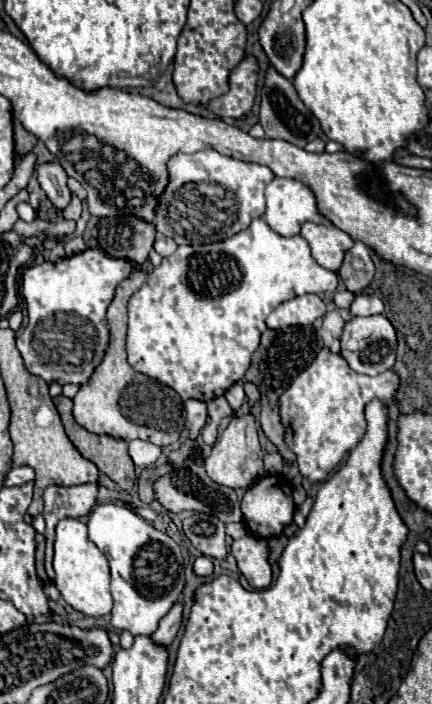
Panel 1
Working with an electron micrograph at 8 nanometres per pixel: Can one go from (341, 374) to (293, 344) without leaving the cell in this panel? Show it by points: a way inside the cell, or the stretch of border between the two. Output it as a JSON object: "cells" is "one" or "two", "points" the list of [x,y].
{"cells":"two","points":[[288,388],[292,381],[295,381],[296,377],[299,377],[299,374],[303,373],[304,369],[307,369],[312,364],[316,355],[325,347]]}

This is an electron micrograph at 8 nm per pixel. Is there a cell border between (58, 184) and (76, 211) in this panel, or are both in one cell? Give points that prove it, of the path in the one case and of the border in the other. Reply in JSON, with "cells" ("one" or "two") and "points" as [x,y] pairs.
{"cells":"two","points":[[60,213],[64,209],[66,209],[66,207],[68,207],[72,199],[72,193]]}

